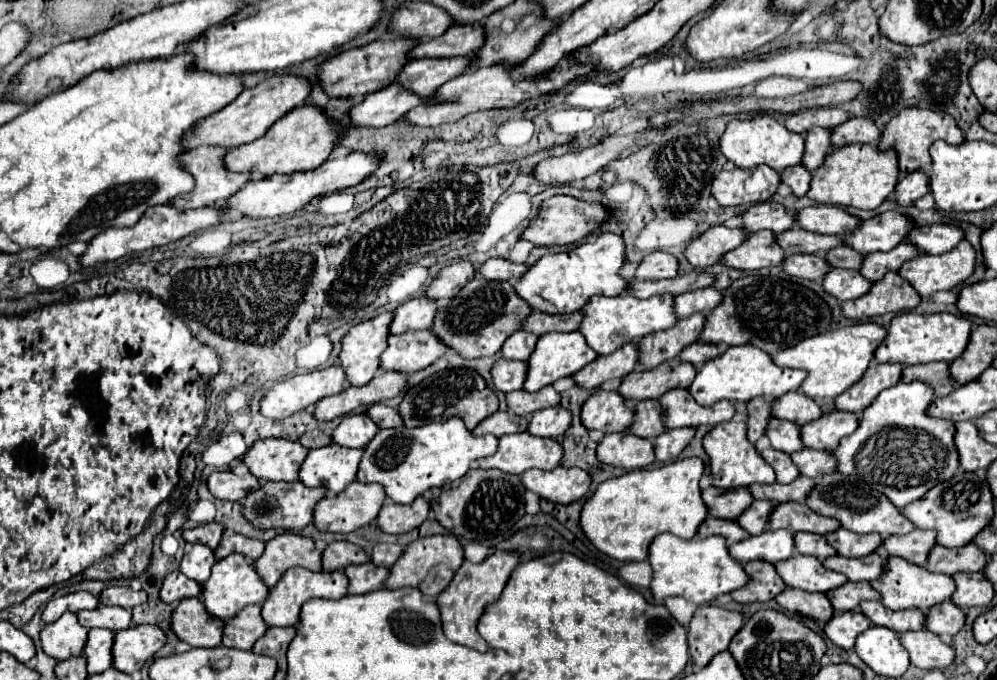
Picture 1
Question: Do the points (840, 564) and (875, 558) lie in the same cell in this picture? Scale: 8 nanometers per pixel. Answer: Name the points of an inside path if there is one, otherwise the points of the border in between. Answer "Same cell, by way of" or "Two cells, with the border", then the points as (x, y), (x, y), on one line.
Same cell, by way of (874, 568)

